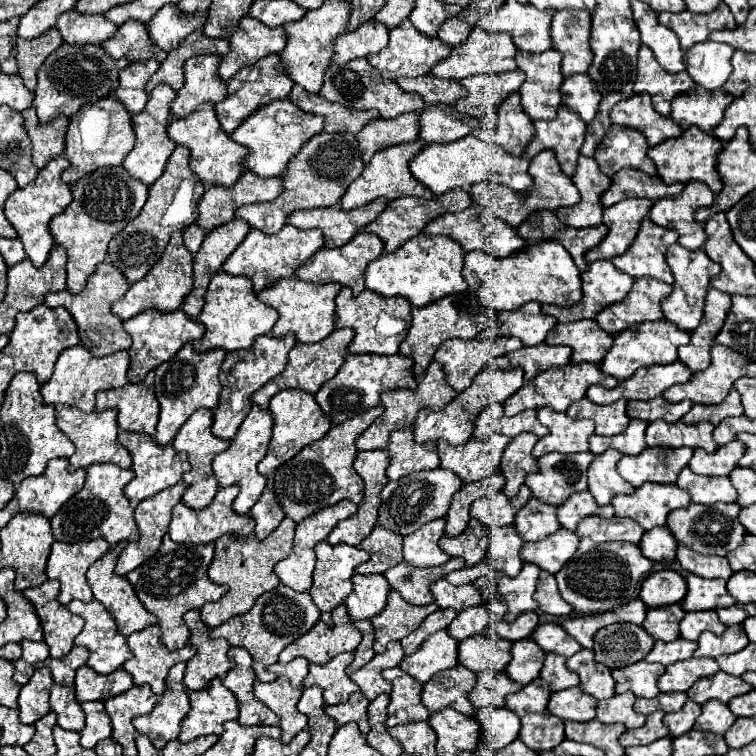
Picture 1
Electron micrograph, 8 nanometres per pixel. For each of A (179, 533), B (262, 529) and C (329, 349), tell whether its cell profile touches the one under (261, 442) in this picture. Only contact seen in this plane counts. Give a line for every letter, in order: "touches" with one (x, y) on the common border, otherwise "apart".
A: touches (234, 499)
B: touches (260, 495)
C: touches (259, 406)

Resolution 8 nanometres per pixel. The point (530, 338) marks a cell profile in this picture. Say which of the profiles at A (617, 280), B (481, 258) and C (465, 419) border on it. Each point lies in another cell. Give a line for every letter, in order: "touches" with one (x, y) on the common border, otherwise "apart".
A: touches (548, 314)
B: touches (519, 306)
C: apart

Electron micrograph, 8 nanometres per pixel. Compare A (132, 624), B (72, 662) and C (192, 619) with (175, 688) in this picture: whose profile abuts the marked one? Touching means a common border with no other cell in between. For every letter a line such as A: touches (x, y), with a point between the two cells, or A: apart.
A: apart
B: apart
C: touches (183, 676)

